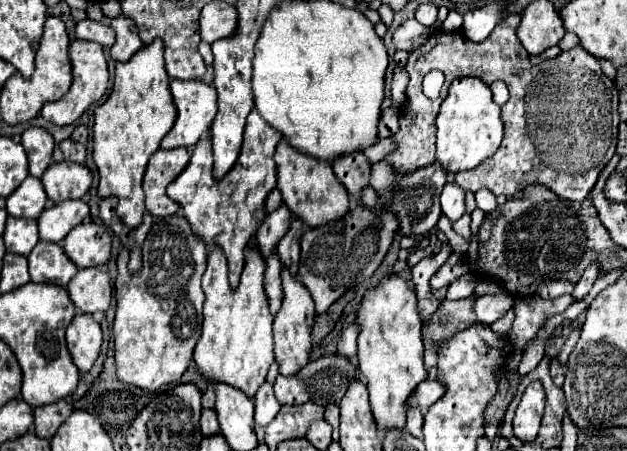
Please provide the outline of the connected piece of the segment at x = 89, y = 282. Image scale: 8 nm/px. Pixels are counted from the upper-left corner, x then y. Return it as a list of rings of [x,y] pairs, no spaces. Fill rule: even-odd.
[[[98,267],[80,269],[70,279],[70,283],[66,285],[66,289],[68,289],[68,295],[70,295],[72,303],[82,313],[106,311],[110,307],[112,285],[110,285],[108,271],[102,271]]]

